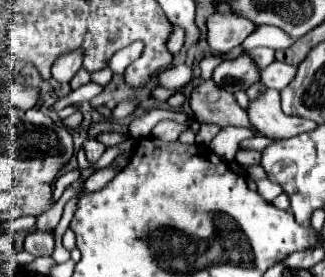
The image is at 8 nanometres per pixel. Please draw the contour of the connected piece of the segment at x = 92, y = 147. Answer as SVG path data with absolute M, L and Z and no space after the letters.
M93 139L93 141L85 141L83 147L85 147L87 159L89 159L91 163L97 163L97 159L99 159L99 157L105 153L105 149L107 149L103 143L99 143L99 141L95 141L95 139Z

